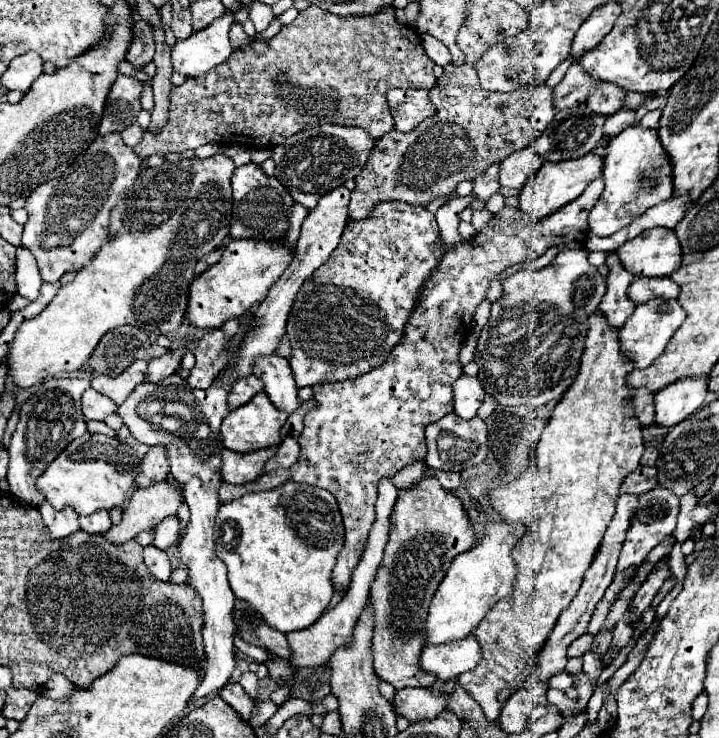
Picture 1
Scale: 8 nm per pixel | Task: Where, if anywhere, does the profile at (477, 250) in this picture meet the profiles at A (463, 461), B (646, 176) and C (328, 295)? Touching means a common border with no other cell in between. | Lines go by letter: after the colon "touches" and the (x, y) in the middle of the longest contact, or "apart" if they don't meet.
A: touches (425, 435)
B: touches (594, 203)
C: touches (402, 338)

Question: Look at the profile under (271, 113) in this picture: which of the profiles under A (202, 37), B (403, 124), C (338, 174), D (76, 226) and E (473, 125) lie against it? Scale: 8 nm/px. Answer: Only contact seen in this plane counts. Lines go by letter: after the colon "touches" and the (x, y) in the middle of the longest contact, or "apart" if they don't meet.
A: touches (212, 68)
B: touches (388, 104)
C: touches (326, 124)
D: touches (137, 153)
E: touches (384, 134)

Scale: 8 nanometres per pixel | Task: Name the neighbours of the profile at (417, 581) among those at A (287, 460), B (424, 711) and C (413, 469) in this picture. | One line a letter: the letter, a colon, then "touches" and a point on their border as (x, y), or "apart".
A: apart
B: touches (412, 686)
C: touches (412, 484)

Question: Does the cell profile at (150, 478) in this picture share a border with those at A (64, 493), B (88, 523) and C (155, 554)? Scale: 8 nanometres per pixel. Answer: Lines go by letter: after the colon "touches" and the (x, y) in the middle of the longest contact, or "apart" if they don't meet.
A: touches (138, 472)
B: apart
C: apart

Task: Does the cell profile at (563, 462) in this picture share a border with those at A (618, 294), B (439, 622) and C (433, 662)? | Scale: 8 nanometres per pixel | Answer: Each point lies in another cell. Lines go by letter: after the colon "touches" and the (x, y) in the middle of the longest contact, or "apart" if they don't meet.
A: touches (607, 318)
B: touches (515, 566)
C: touches (479, 659)

